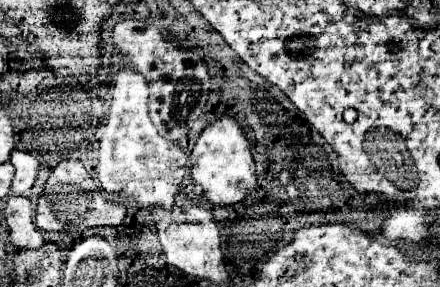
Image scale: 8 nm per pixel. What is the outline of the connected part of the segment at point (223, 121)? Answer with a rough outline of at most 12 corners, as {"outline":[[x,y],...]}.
{"outline":[[234,118],[212,122],[190,156],[190,180],[214,206],[256,188]]}

